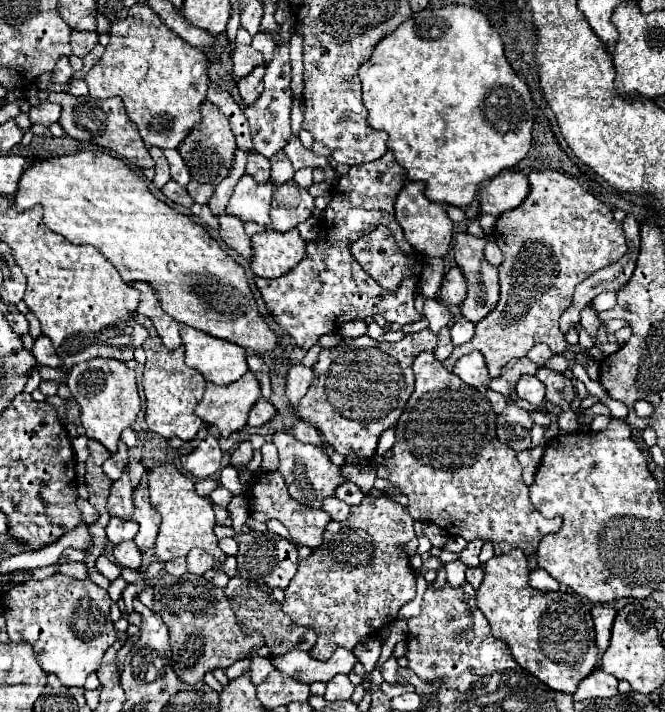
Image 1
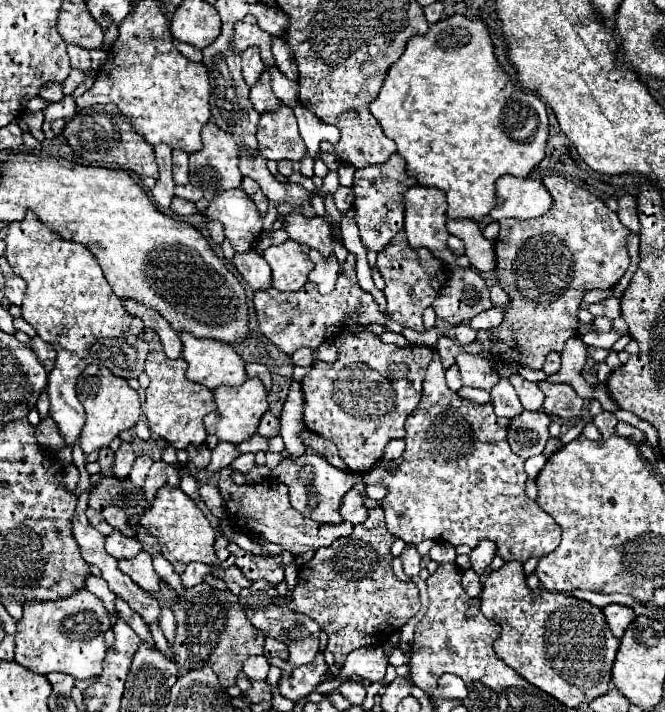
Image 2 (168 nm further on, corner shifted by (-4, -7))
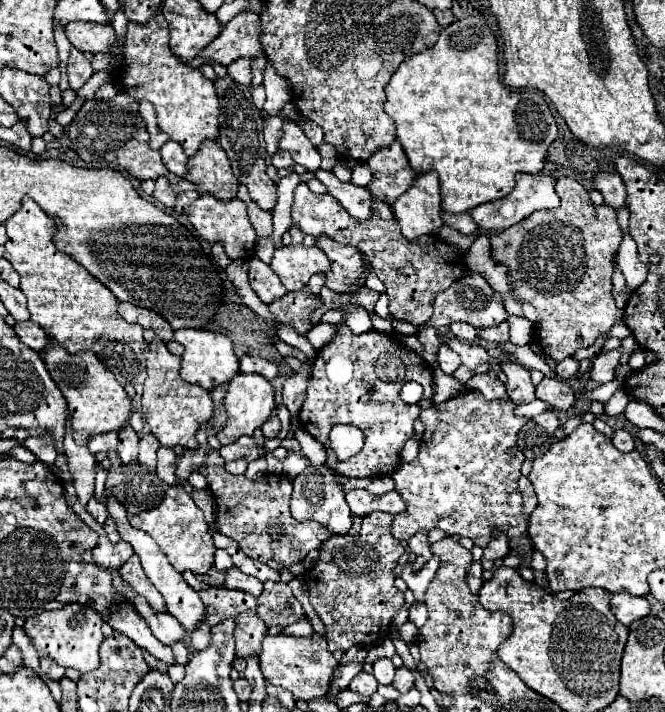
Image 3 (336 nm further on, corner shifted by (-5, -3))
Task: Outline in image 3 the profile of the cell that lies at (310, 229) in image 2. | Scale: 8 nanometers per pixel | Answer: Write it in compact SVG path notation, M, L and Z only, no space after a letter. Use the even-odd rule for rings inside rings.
M321 237L315 243L331 261L331 271L325 275L325 287L335 293L349 293L353 285L365 285L369 269L355 247L335 243L329 237Z

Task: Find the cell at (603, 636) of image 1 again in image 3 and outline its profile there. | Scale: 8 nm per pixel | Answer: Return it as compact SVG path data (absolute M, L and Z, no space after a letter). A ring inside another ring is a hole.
M627 591L611 595L611 611L619 623L629 625L635 619L649 615L649 601L645 597L633 597Z

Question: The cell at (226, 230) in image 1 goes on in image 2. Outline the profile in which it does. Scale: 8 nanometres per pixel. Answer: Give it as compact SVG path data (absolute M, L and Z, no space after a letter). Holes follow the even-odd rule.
M250 249L242 255L234 253L232 263L254 291L270 287L270 267L268 267L266 259L260 253L256 253L254 249Z

